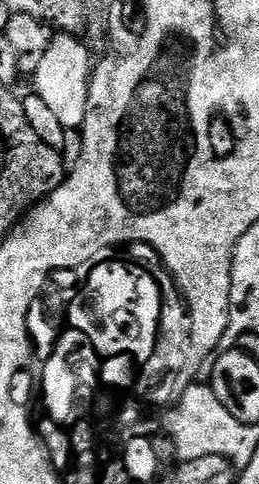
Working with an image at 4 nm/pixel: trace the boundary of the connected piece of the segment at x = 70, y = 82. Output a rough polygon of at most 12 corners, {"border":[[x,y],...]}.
{"border":[[55,35],[33,91],[67,130],[86,121],[92,63],[79,37]]}

